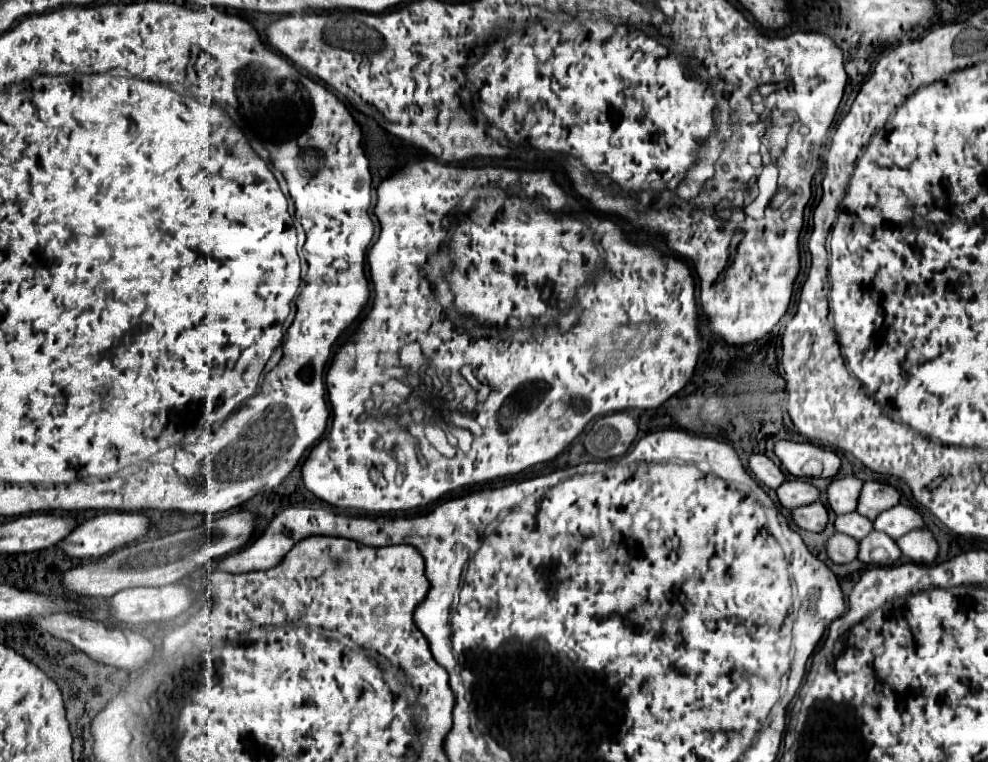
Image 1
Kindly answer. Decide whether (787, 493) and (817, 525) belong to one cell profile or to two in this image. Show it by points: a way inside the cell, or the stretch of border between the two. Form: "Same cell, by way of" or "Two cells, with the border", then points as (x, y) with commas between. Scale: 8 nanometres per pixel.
Two cells, with the border (790, 510), (799, 507), (804, 507), (805, 505), (811, 505), (811, 503), (814, 502), (820, 502)

